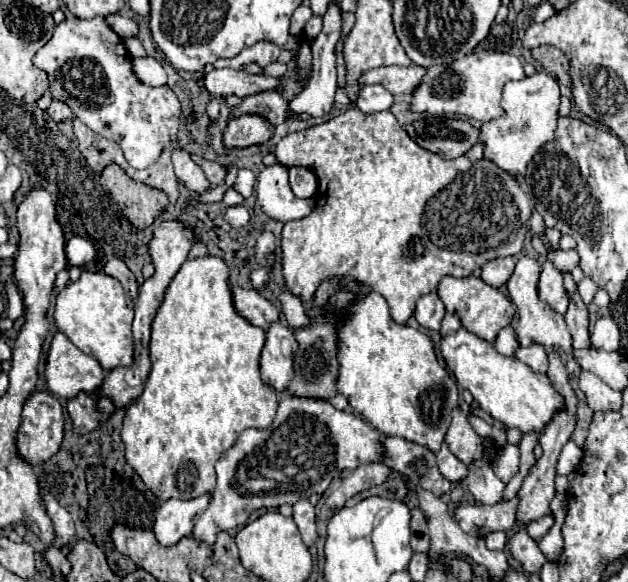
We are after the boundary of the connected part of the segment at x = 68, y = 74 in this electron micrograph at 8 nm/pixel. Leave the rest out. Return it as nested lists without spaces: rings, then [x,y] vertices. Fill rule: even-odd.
[[[68,16],[64,22],[60,22],[56,26],[52,38],[36,52],[34,66],[48,74],[52,98],[68,104],[72,108],[74,116],[78,120],[82,120],[88,128],[92,128],[92,132],[96,132],[108,140],[114,140],[122,148],[122,152],[132,168],[138,168],[138,170],[148,168],[150,164],[154,164],[158,160],[164,146],[176,142],[176,134],[178,134],[178,126],[180,126],[180,118],[182,118],[182,108],[180,108],[178,96],[172,92],[170,86],[158,86],[158,88],[144,86],[134,76],[132,64],[130,64],[130,54],[124,48],[124,42],[104,22],[104,18],[98,16],[92,20],[80,20],[80,18]]]

